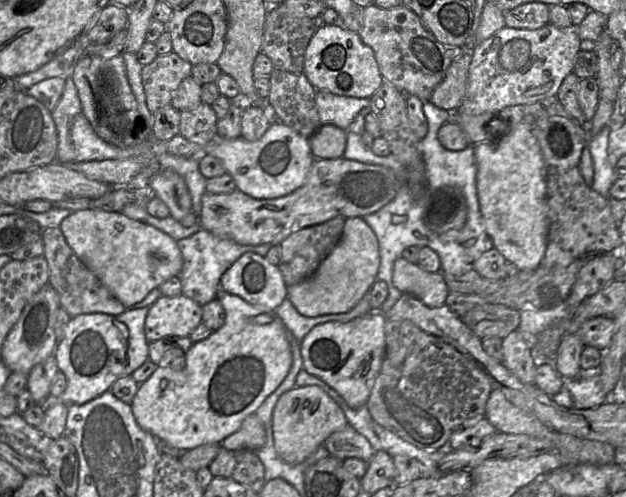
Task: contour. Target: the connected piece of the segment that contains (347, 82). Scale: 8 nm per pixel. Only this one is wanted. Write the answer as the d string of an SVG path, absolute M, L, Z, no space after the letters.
M323 25L317 28L305 52L303 73L316 90L353 98L369 99L383 83L373 50L362 42L356 32L342 26Z

